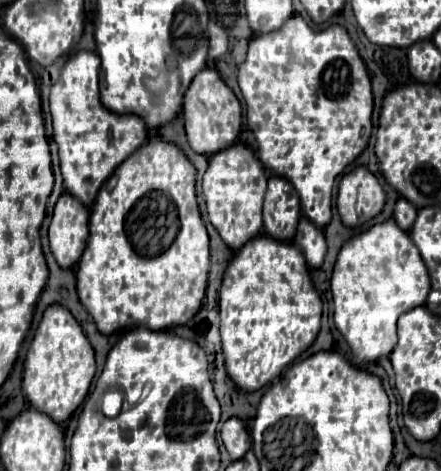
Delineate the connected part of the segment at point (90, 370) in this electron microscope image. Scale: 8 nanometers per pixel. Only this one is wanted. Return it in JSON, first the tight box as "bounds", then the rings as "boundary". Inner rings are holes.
{"bounds":[23,305,95,423],"boundary":[[[49,305],[35,331],[27,351],[23,369],[23,391],[29,403],[49,415],[55,423],[63,423],[85,401],[95,375],[93,347],[77,319],[63,305]]]}

